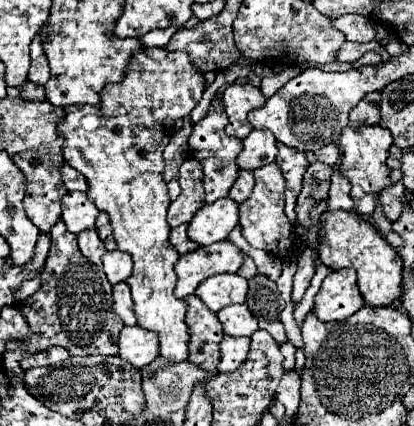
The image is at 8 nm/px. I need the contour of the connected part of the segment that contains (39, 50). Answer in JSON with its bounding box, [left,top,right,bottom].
[27,32,49,86]

